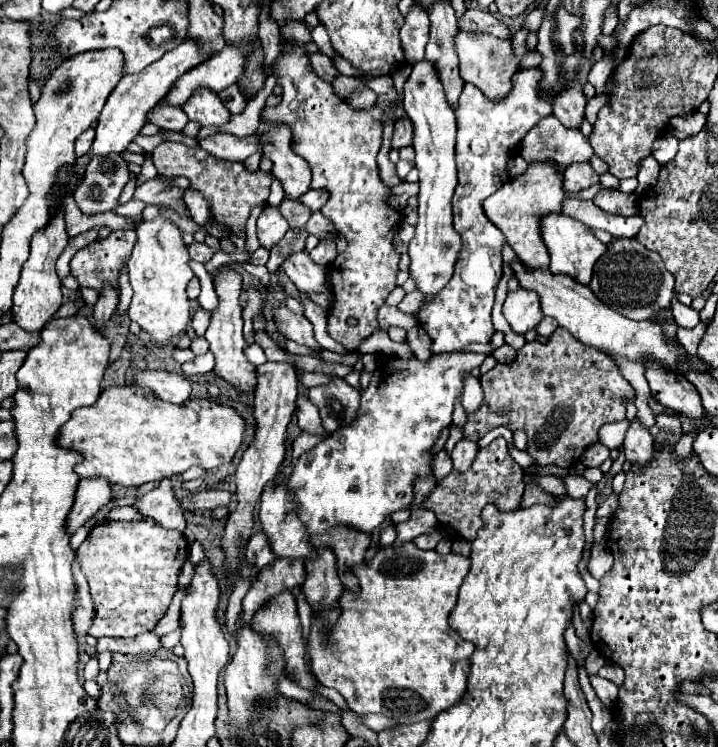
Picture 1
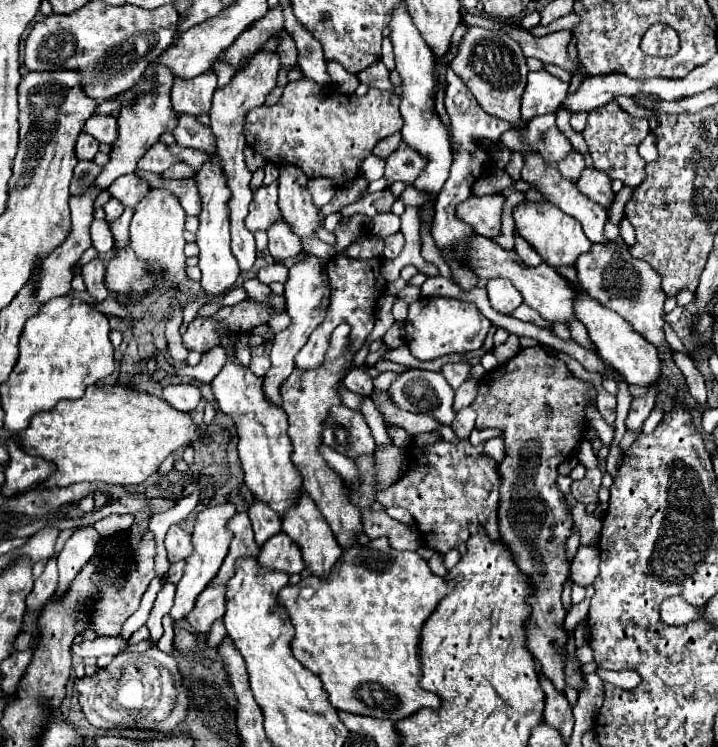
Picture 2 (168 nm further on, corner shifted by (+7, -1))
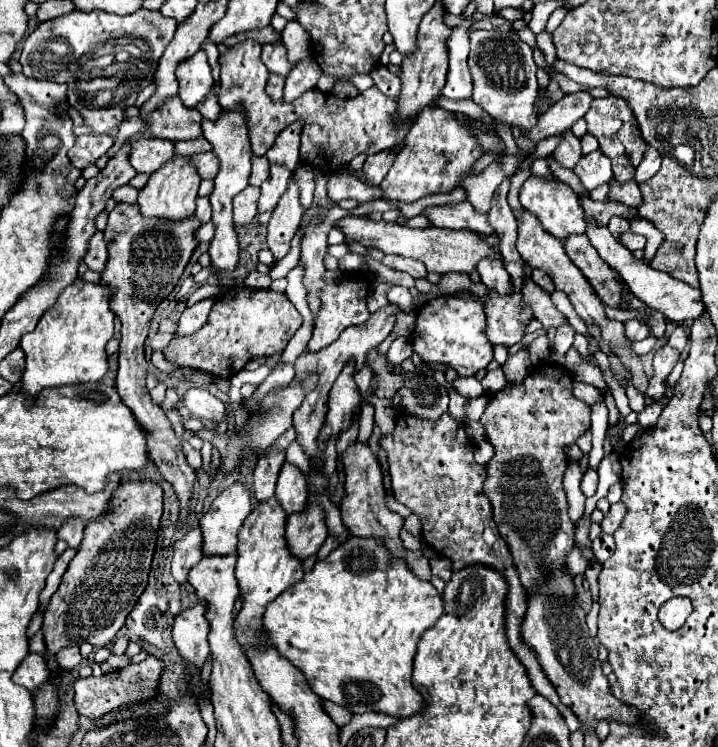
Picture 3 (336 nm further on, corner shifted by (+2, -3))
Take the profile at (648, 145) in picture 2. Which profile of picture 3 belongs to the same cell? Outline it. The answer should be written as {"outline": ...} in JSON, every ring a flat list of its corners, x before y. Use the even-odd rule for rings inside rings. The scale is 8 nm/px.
{"outline":[[648,146,642,164,636,168,636,182,638,182,638,184,640,184,640,182,646,182,646,180,652,178,658,170,660,170,660,154,658,154,652,146]]}

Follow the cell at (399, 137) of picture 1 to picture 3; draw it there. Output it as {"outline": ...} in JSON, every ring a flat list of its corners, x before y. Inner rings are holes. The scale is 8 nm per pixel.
{"outline":[[378,152,366,158,364,166,362,166,362,182,364,184,372,184,372,186,380,186,380,182,384,180,384,176,388,174,390,166,394,162,394,154,392,152]]}

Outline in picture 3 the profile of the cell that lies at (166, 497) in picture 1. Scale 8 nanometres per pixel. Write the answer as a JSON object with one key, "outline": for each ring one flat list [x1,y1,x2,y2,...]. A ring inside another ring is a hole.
{"outline":[[192,528,184,538,180,538,174,544,174,556,172,556,172,576,178,584,188,582,188,572,198,560,202,560,202,532,200,528]]}

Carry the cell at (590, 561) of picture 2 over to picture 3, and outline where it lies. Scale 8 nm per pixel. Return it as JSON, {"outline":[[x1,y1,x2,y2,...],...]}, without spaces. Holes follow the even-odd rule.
{"outline":[[582,516,582,518,576,522,576,542,578,542,582,554,590,560,590,558,592,558,592,552,586,548,586,546,590,544,590,540,588,540,588,530,590,530,590,518]]}

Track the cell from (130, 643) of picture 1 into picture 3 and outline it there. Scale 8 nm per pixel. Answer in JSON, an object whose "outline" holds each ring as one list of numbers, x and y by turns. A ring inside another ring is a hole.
{"outline":[[70,646,70,648,62,648,58,654,56,654,56,662,62,670,72,670,76,666,82,664,82,656,80,656,80,650,78,646]]}

